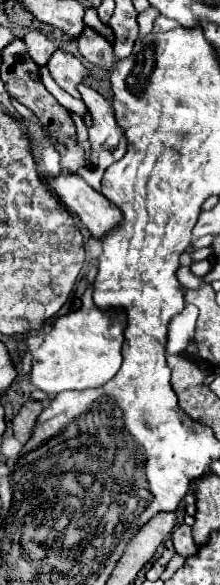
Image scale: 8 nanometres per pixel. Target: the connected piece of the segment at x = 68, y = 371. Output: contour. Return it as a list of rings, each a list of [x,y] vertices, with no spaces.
[[[93,308],[89,312],[77,310],[63,318],[57,318],[53,328],[45,336],[45,342],[33,352],[31,382],[39,390],[53,396],[65,390],[85,390],[103,386],[121,366],[121,344],[125,326],[127,316],[123,316],[121,310],[115,308]]]

